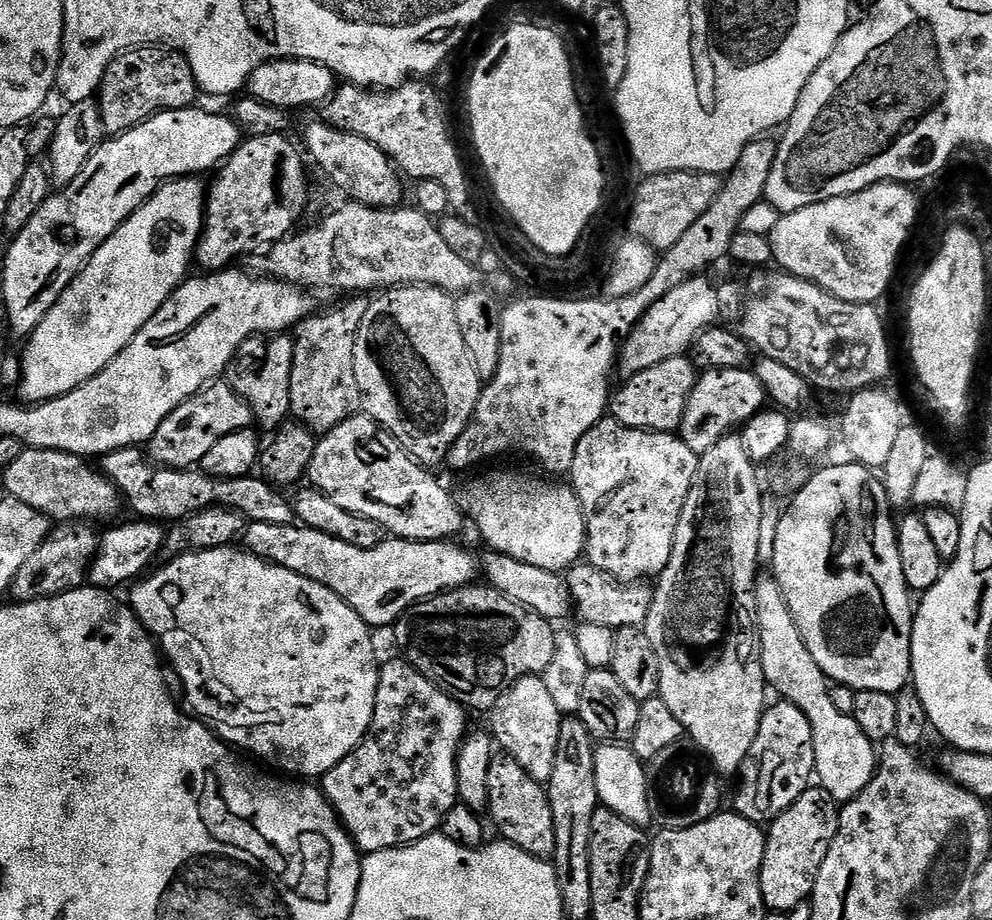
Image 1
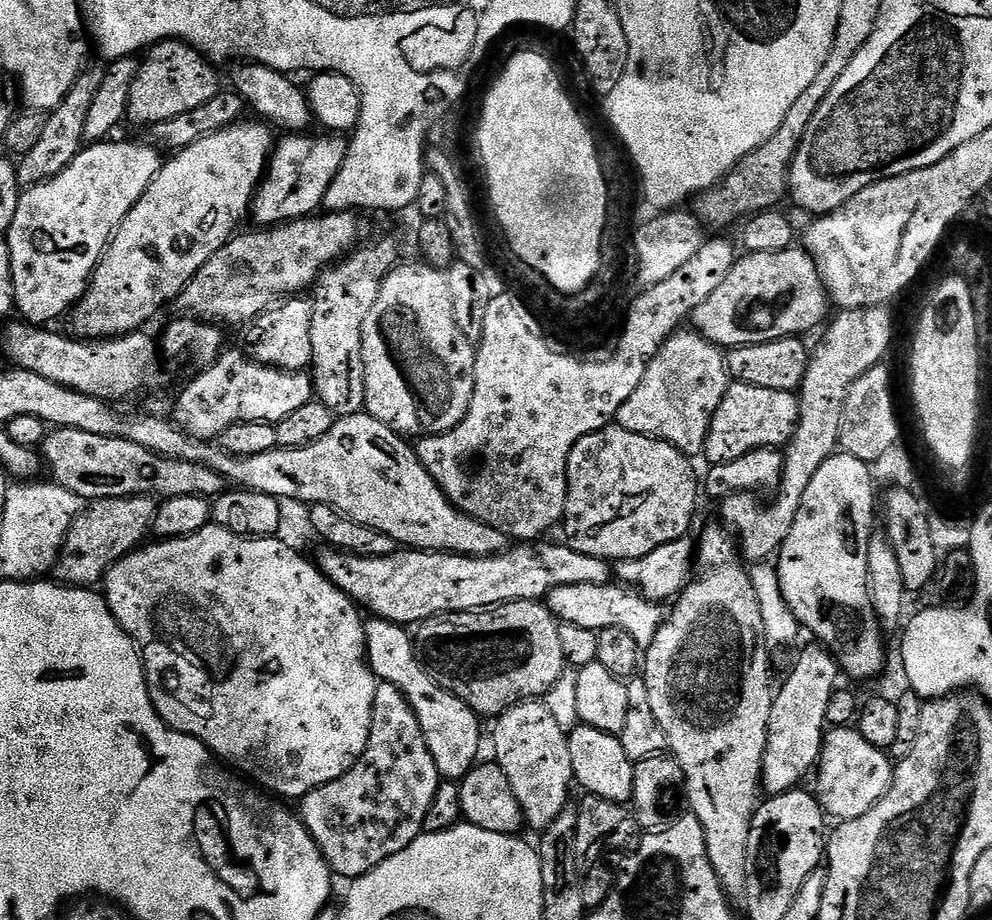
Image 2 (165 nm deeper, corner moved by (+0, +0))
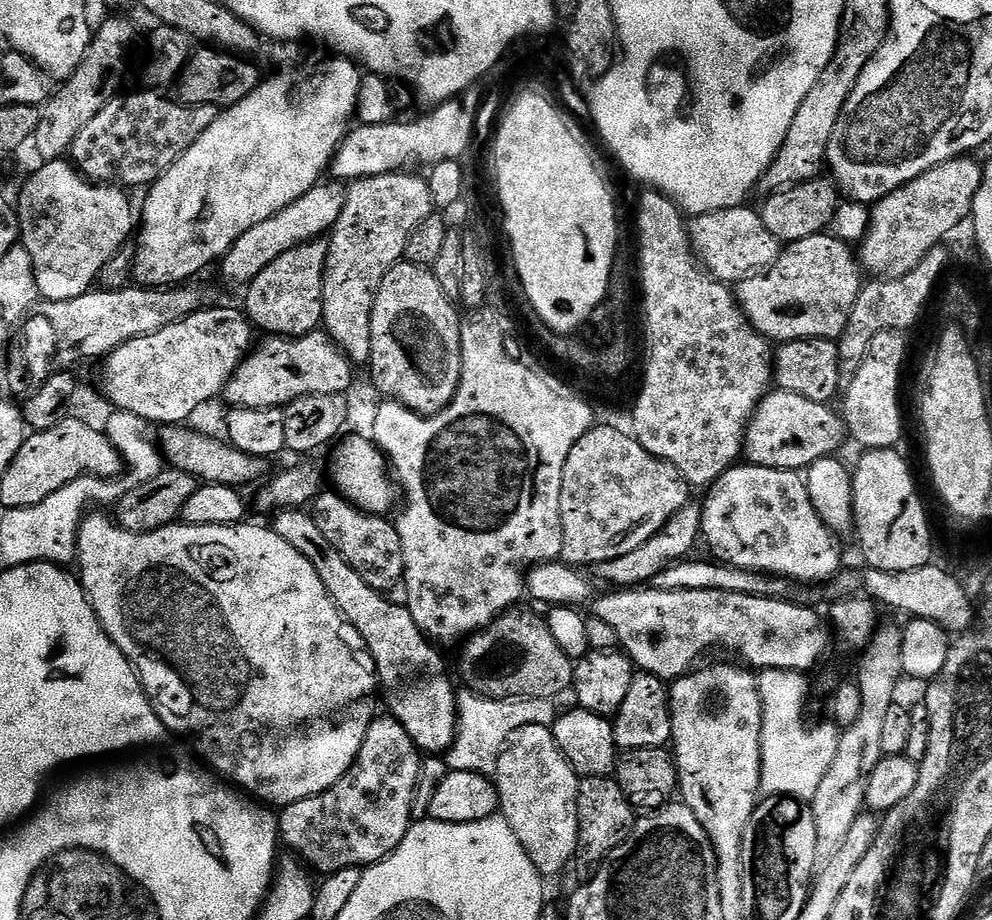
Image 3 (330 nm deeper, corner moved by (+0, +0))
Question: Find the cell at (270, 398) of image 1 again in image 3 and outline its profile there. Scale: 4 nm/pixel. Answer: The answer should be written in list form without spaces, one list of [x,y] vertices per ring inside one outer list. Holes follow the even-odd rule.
[[[323,239],[310,240],[305,244],[286,250],[262,274],[258,274],[246,286],[243,311],[252,322],[253,329],[260,328],[264,334],[276,338],[295,338],[305,336],[307,332],[317,331],[321,327],[322,286],[324,285],[324,267],[326,266],[327,243]]]

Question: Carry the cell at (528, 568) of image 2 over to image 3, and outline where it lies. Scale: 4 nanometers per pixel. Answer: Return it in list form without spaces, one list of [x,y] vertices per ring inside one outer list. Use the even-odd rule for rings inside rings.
[[[699,503],[684,504],[682,510],[673,514],[666,522],[666,526],[662,526],[662,530],[658,530],[654,538],[650,538],[650,542],[642,542],[638,550],[630,550],[630,554],[622,554],[622,558],[614,558],[610,562],[595,565],[594,572],[597,572],[608,583],[608,586],[616,590],[647,585],[656,575],[667,570],[672,564],[677,564],[693,555],[692,547],[695,546],[696,540],[698,544],[701,539],[700,509]]]

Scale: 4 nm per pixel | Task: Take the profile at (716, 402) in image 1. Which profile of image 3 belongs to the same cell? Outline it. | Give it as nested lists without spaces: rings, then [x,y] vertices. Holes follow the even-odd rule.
[[[769,391],[748,423],[743,459],[749,464],[794,472],[807,470],[814,462],[827,456],[835,457],[839,453],[836,451],[846,441],[846,429],[843,415],[834,409],[822,402],[810,402],[810,398],[802,398],[802,394]]]

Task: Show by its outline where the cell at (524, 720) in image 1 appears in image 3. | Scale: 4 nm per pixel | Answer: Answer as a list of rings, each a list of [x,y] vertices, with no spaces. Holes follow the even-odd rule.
[[[547,724],[514,730],[498,758],[494,783],[500,799],[499,815],[514,830],[530,862],[545,878],[556,876],[576,858],[578,846],[578,790],[581,777],[570,766]]]

